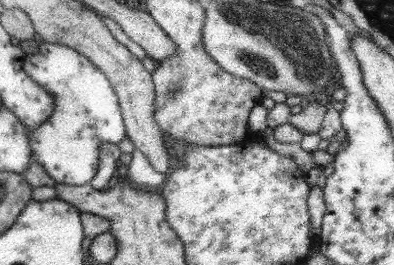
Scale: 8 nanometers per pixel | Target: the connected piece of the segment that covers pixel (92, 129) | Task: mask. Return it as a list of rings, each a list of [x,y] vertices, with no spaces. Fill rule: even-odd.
[[[38,43],[38,52],[28,54],[23,59],[22,71],[34,82],[44,88],[52,97],[55,104],[48,120],[38,127],[25,127],[32,160],[38,162],[42,169],[57,183],[64,185],[84,185],[98,171],[98,147],[100,143],[116,145],[124,139],[126,130],[123,124],[117,97],[106,80],[105,75],[92,65],[80,52],[60,44]]]

